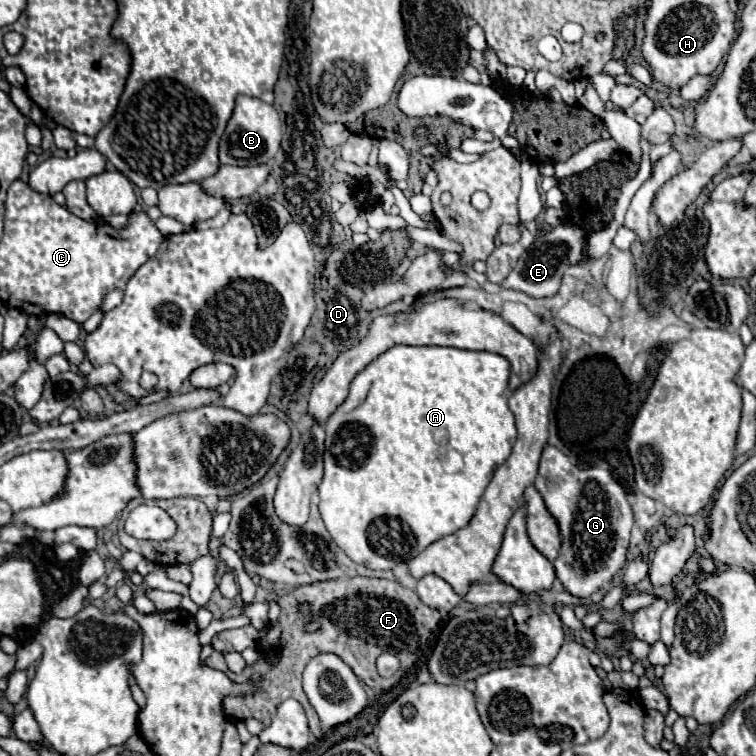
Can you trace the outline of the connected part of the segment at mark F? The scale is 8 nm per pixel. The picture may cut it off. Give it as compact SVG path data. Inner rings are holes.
M343 578L343 580L329 580L329 582L319 582L319 584L309 584L295 588L293 592L281 596L277 600L281 606L281 618L273 624L267 626L267 648L259 644L261 658L255 666L247 666L241 674L233 674L221 652L213 652L207 658L207 666L215 670L223 670L233 682L243 684L243 682L261 682L261 690L253 694L243 694L243 696L227 696L223 700L225 714L229 718L257 718L265 726L273 720L275 708L287 700L295 698L301 702L301 706L307 712L309 718L309 730L315 738L323 736L321 722L315 714L315 710L309 706L303 688L301 688L301 674L307 662L321 654L321 652L331 652L337 654L353 672L355 676L365 682L369 688L377 690L389 690L399 678L411 670L417 660L423 658L425 650L429 648L429 640L439 628L441 614L437 610L431 610L427 604L419 600L419 596L407 588L401 588L393 580L379 580L379 578ZM299 602L309 602L313 608L313 616L321 618L321 628L317 632L307 632L303 628L303 622L307 616L303 616L297 610ZM365 630L365 632L361 632ZM381 652L393 652L401 658L403 666L399 674L393 674L391 678L379 678L375 674L375 656ZM275 654L279 658L277 666L271 666L267 658ZM299 694L299 696L297 696Z

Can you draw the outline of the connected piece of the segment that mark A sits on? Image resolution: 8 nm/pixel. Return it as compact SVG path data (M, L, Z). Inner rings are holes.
M393 346L391 350L383 352L375 362L371 362L363 372L359 372L349 388L347 400L331 414L325 424L325 476L319 484L319 512L321 518L335 538L337 546L357 564L363 564L373 570L391 570L399 562L409 562L417 554L421 554L429 544L441 540L443 536L455 534L457 530L465 528L473 518L479 498L483 496L485 488L491 481L491 474L497 466L501 466L517 438L515 418L507 404L507 382L509 382L509 362L501 354L491 352L473 352L473 350L459 350L449 346Z

